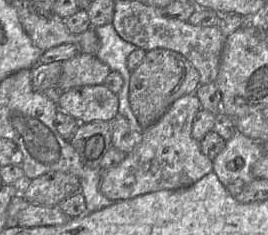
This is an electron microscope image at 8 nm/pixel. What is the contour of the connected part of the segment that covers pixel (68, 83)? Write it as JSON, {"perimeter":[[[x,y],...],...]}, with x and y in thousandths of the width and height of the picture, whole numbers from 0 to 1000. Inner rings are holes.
{"perimeter":[[[295,226],[231,264],[231,306],[213,379],[228,396],[280,370],[388,357],[407,306],[403,277],[358,234]]]}

